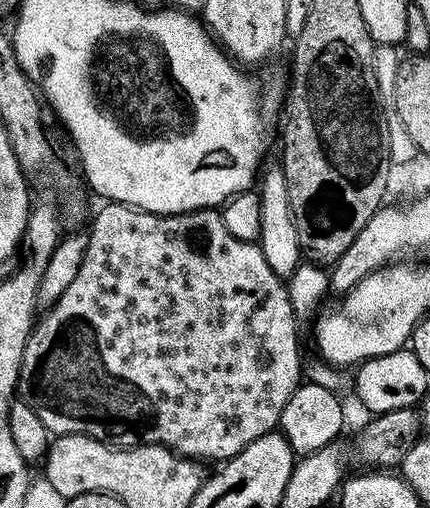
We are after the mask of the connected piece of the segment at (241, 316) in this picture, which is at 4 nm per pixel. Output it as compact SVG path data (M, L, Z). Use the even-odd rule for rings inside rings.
M108 202L103 206L105 208L92 220L92 232L90 231L90 235L88 236L88 248L84 252L82 270L78 270L78 275L74 278L74 282L70 282L70 286L66 286L66 294L62 294L62 298L58 298L56 305L47 309L39 317L39 320L33 327L32 333L28 336L28 345L24 351L22 366L20 367L20 382L18 385L19 399L28 404L30 410L34 410L34 414L38 414L38 418L42 418L42 422L48 428L49 433L55 434L56 436L69 436L69 434L89 436L90 438L102 440L105 444L111 444L117 448L137 448L140 444L161 444L163 448L170 448L173 452L178 452L181 456L187 456L197 462L205 462L204 460L225 462L231 460L244 447L249 446L255 439L262 438L263 435L273 431L279 425L280 419L282 418L282 410L286 410L286 404L290 402L290 398L302 383L302 366L300 370L300 336L296 333L298 321L292 309L290 298L288 297L285 281L278 274L274 274L274 270L270 270L270 266L266 262L266 254L262 254L259 243L250 240L239 240L238 238L234 238L234 234L230 234L230 230L226 230L224 217L219 211L211 208L202 208L198 212L183 212L177 216L159 216L153 212L144 212L141 208L133 208L131 204Z

